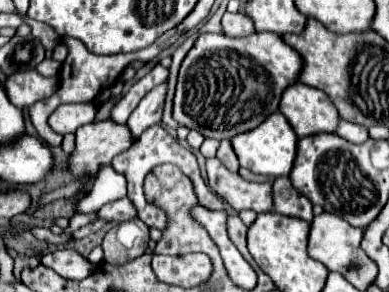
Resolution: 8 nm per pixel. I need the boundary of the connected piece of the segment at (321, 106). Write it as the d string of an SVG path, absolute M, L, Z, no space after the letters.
M304 83L286 87L286 91L282 93L280 111L298 137L314 133L334 133L340 121L340 115L328 95Z

